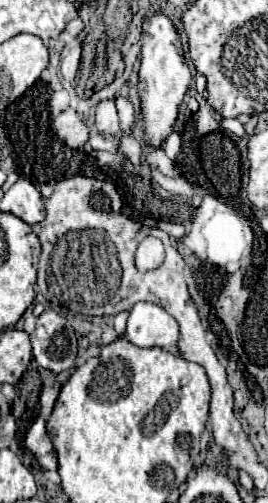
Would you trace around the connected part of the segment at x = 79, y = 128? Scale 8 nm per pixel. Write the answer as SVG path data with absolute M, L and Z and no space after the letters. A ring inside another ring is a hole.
M68 108L60 116L56 116L52 120L52 128L58 134L58 138L64 140L70 148L80 148L88 142L88 128L72 108Z

